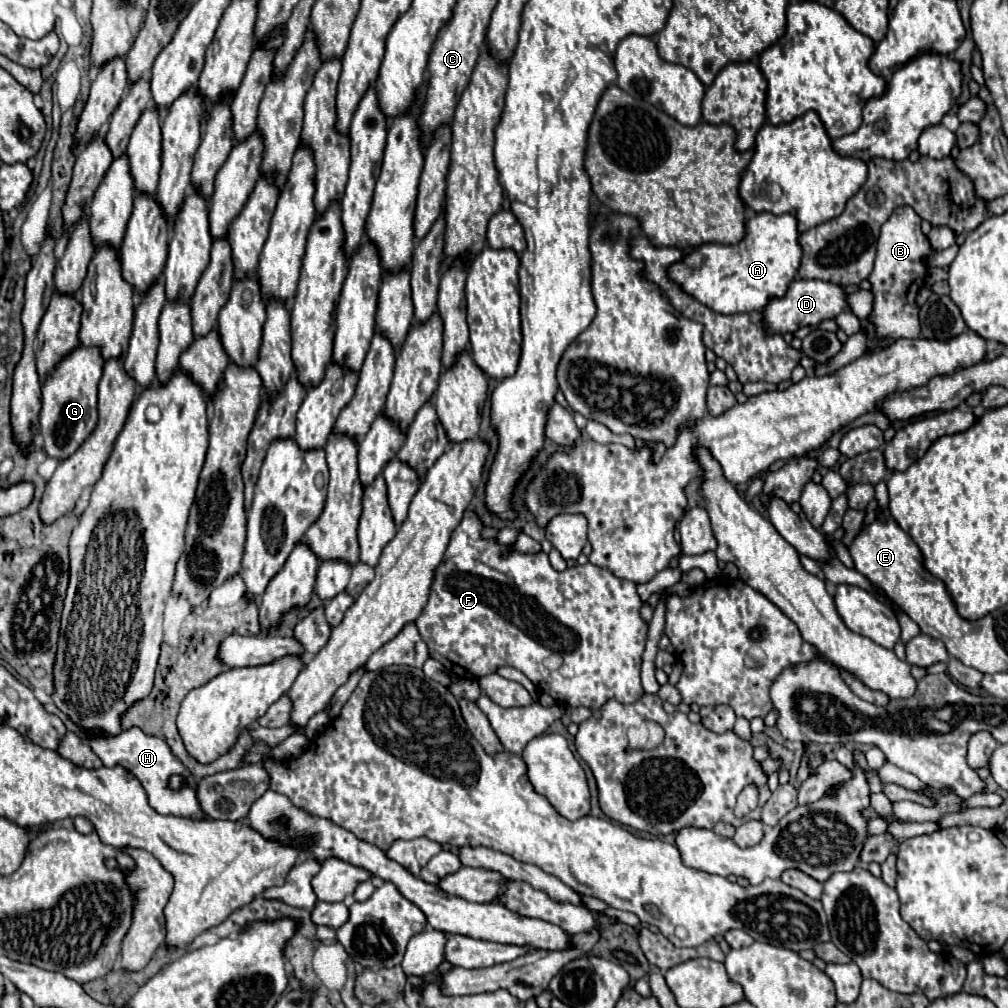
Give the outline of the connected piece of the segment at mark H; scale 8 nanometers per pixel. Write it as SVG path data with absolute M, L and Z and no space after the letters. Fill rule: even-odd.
M46 704L46 710L48 712L54 712L62 718L62 722L66 724L68 730L72 730L74 734L78 734L80 738L86 738L90 748L94 750L94 754L104 762L106 768L112 768L112 766L122 766L126 768L140 784L142 788L146 790L148 794L148 800L150 800L150 806L156 808L160 814L174 814L174 816L188 816L188 818L206 818L200 804L198 804L198 798L196 798L196 784L192 782L190 778L190 772L172 756L168 744L156 736L146 736L140 728L132 728L132 730L126 730L126 732L120 732L118 736L110 738L110 736L86 736L84 730L80 730L72 720L68 720L54 704ZM172 774L182 774L186 778L186 786L180 788L180 790L170 790L168 788L168 778Z

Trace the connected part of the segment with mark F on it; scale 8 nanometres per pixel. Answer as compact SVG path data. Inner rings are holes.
M466 512L450 538L441 566L436 569L430 600L424 606L422 616L416 620L430 656L454 678L478 680L494 672L498 666L512 666L526 674L538 690L550 692L550 696L564 706L586 706L598 710L610 698L624 704L640 700L644 694L640 684L640 666L648 624L640 616L642 600L636 592L636 584L616 578L612 572L590 562L558 572L550 566L546 552L512 552L502 558L506 546L496 544L496 540L484 540L480 532L482 524L478 516L474 512ZM454 572L460 572L460 578L452 578ZM558 658L560 666L550 666L550 662L558 662Z

